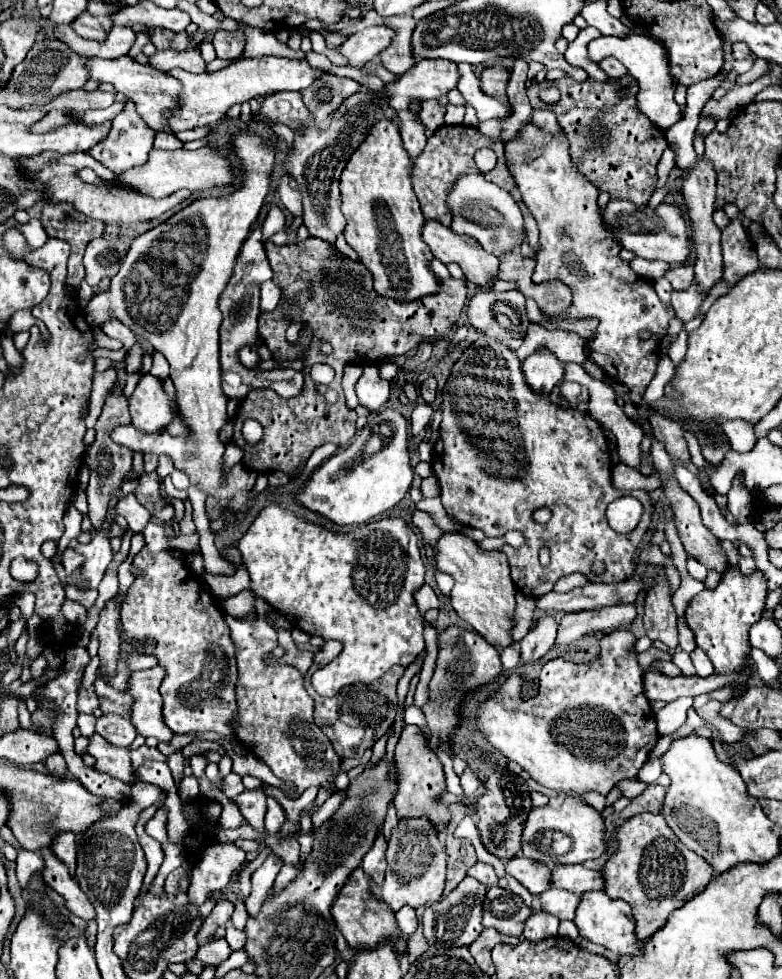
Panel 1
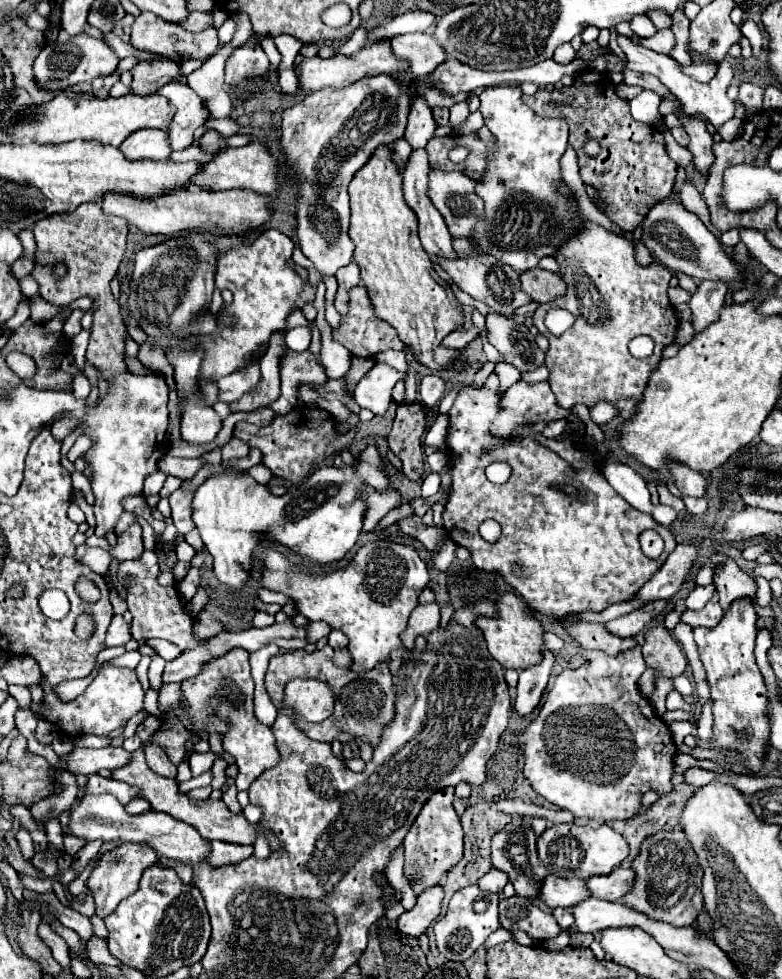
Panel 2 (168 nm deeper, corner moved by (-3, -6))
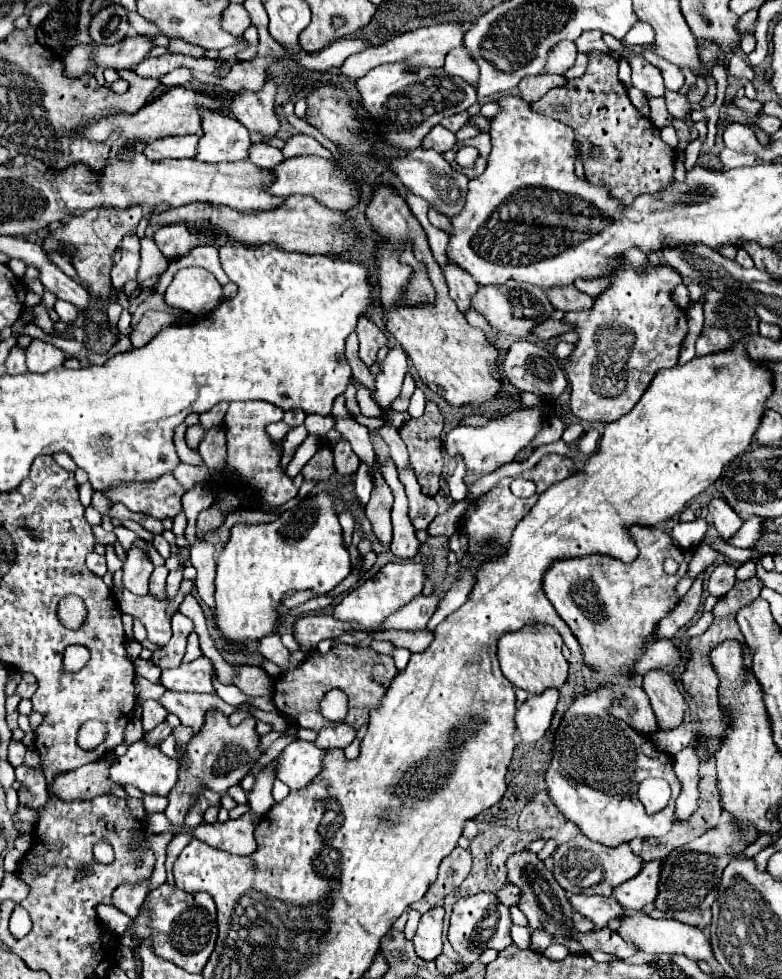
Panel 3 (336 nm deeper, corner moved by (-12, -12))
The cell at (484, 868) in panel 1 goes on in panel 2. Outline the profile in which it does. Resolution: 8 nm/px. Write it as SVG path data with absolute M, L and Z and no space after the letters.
M492 868L490 874L482 876L482 880L478 880L478 886L484 892L496 892L496 894L502 894L506 884L508 884L508 876L504 872L498 872L496 868Z

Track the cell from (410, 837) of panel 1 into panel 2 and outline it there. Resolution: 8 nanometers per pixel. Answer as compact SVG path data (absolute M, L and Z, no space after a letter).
M442 886L428 888L422 896L418 896L416 906L398 918L398 930L406 936L420 938L428 930L428 926L438 918L442 898L444 898Z

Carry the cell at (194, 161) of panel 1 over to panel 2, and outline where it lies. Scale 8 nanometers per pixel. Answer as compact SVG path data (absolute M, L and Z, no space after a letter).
M252 142L244 148L228 148L212 162L202 164L202 170L192 178L192 184L204 190L232 190L232 188L250 188L260 194L278 194L278 158L270 154L268 146L262 142Z

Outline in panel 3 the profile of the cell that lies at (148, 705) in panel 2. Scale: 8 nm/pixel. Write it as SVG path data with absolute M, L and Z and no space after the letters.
M179 725L173 729L172 734L175 737L176 742L179 744L180 751L183 751L190 739L193 737L194 732L190 727Z

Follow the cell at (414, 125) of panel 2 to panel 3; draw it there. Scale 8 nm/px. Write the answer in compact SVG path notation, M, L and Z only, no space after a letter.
M433 126L431 128L431 132L423 138L423 142L421 142L421 146L423 148L431 148L431 150L435 150L435 152L439 152L439 154L443 154L443 152L447 152L447 150L451 150L453 148L453 144L455 144L455 134L453 132L449 132L449 130L445 130L443 126Z

